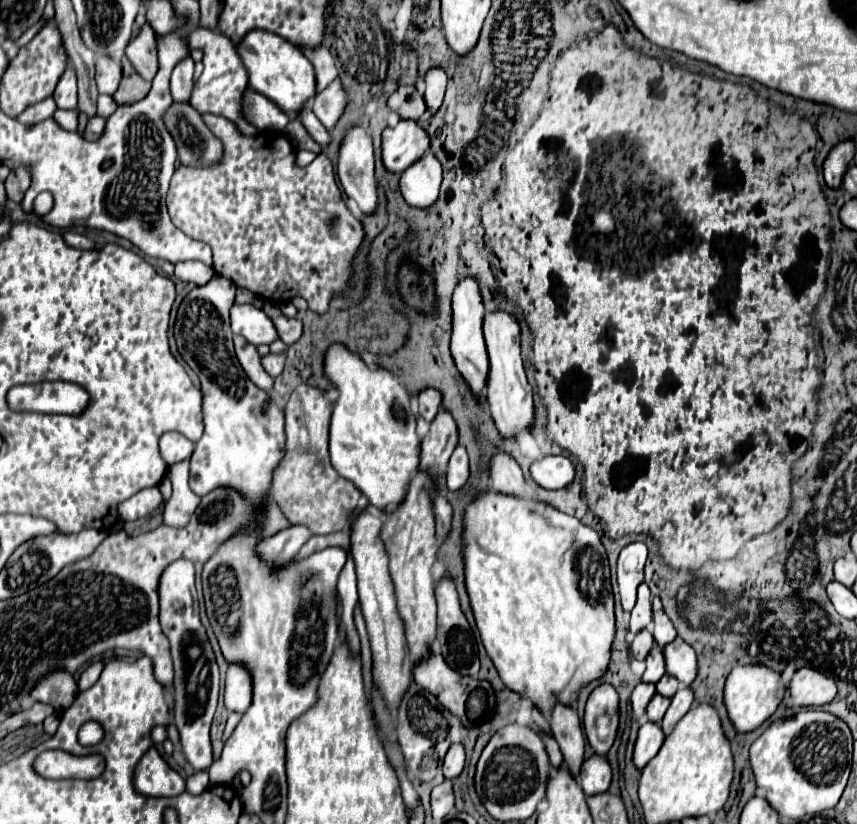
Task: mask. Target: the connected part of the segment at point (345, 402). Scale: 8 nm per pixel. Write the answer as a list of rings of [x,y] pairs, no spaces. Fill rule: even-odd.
[[[343,343],[329,345],[323,373],[339,391],[329,423],[329,455],[335,471],[351,479],[371,505],[379,509],[399,505],[411,473],[419,465],[419,439],[407,389],[399,385],[393,373],[383,367],[371,369]]]

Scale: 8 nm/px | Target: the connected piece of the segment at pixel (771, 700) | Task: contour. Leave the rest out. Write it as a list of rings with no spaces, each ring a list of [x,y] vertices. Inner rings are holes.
[[[765,665],[735,667],[725,681],[723,703],[737,733],[749,733],[755,731],[759,725],[763,725],[775,713],[781,699],[783,699],[783,687],[779,685],[779,673],[771,671]]]

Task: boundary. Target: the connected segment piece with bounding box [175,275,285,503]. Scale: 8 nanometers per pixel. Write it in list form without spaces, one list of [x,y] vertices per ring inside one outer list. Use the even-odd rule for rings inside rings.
[[[213,275],[213,279],[205,287],[195,287],[185,301],[181,303],[177,315],[175,339],[181,357],[187,365],[199,373],[201,379],[201,395],[203,395],[203,423],[205,431],[199,443],[195,443],[195,451],[191,457],[191,479],[189,485],[197,495],[207,495],[215,487],[235,487],[253,503],[259,503],[261,497],[271,487],[271,473],[283,457],[285,433],[283,433],[283,411],[277,403],[261,389],[257,389],[245,371],[241,369],[235,351],[233,351],[233,333],[229,327],[229,309],[233,305],[237,287],[231,281],[225,281],[221,275]]]

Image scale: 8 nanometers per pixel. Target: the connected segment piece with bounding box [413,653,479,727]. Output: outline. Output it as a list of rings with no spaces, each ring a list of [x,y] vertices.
[[[431,653],[421,665],[415,665],[415,683],[433,693],[437,701],[453,715],[457,715],[465,727],[473,727],[465,717],[465,701],[473,689],[479,687],[477,679],[459,675],[435,653]]]

